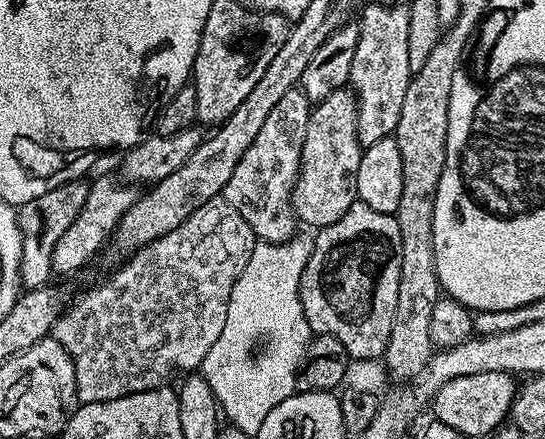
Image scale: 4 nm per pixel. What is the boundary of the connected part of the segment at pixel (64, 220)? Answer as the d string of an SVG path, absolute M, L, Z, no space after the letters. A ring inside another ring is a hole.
M76 179L53 187L53 191L45 191L45 195L41 195L35 201L18 206L19 230L23 236L23 254L19 272L24 278L32 277L35 280L32 282L47 283L47 280L53 277L51 260L57 247L57 239L61 239L61 235L69 231L73 219L77 219L77 215L81 213L81 207L85 207L85 199L88 198L90 190L90 184L86 180Z

